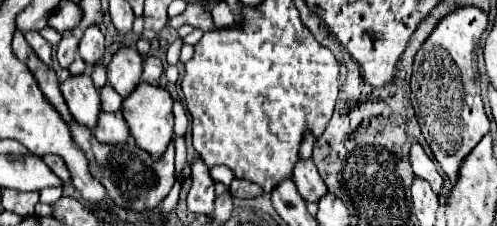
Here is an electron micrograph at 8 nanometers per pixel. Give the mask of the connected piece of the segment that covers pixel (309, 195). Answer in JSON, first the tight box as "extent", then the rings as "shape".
{"extent":[293,161,327,203],"shape":[[[297,161],[293,169],[293,181],[299,189],[299,195],[305,199],[305,203],[319,203],[321,197],[327,193],[327,187],[317,173],[317,167],[309,161]]]}

